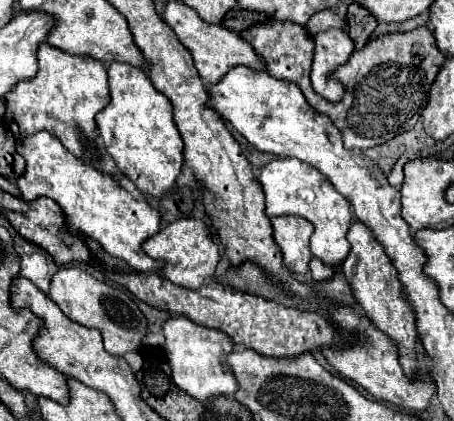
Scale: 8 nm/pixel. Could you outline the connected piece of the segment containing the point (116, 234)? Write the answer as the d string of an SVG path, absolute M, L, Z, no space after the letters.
M36 132L34 136L20 138L16 142L16 152L26 160L26 170L16 180L26 202L48 196L62 208L64 222L70 230L78 230L98 240L110 256L124 260L138 272L160 268L158 262L142 250L142 242L160 230L160 214L156 208L130 196L114 182L112 176L96 170L84 160L78 160L48 132Z

